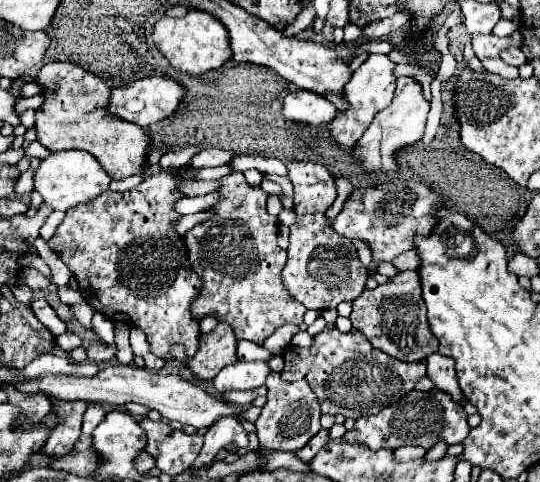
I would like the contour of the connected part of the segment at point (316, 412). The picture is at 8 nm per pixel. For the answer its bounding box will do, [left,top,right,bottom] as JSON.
[256,372,320,452]

